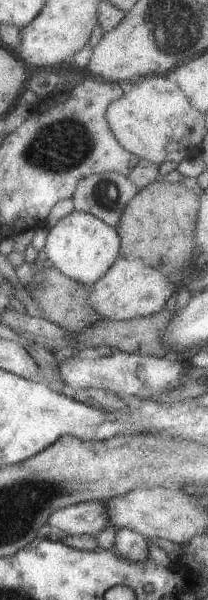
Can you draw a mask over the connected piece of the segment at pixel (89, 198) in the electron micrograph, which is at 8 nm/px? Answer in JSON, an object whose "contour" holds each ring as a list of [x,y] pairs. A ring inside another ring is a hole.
{"contour":[[[118,172],[97,173],[84,178],[73,195],[75,210],[91,213],[119,228],[123,213],[140,188]]]}

